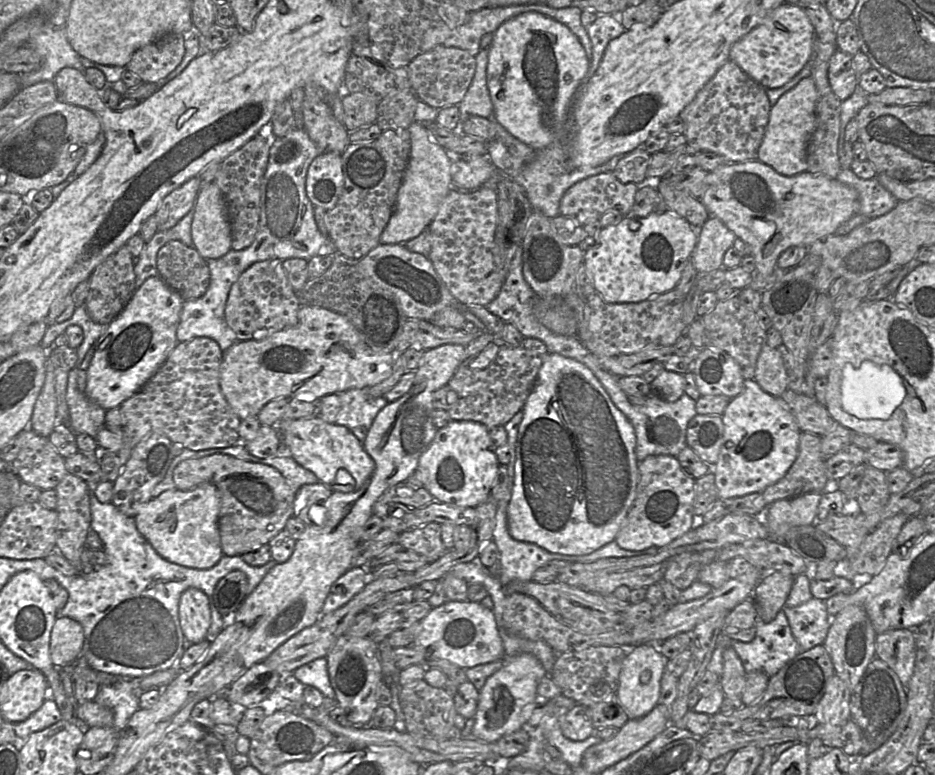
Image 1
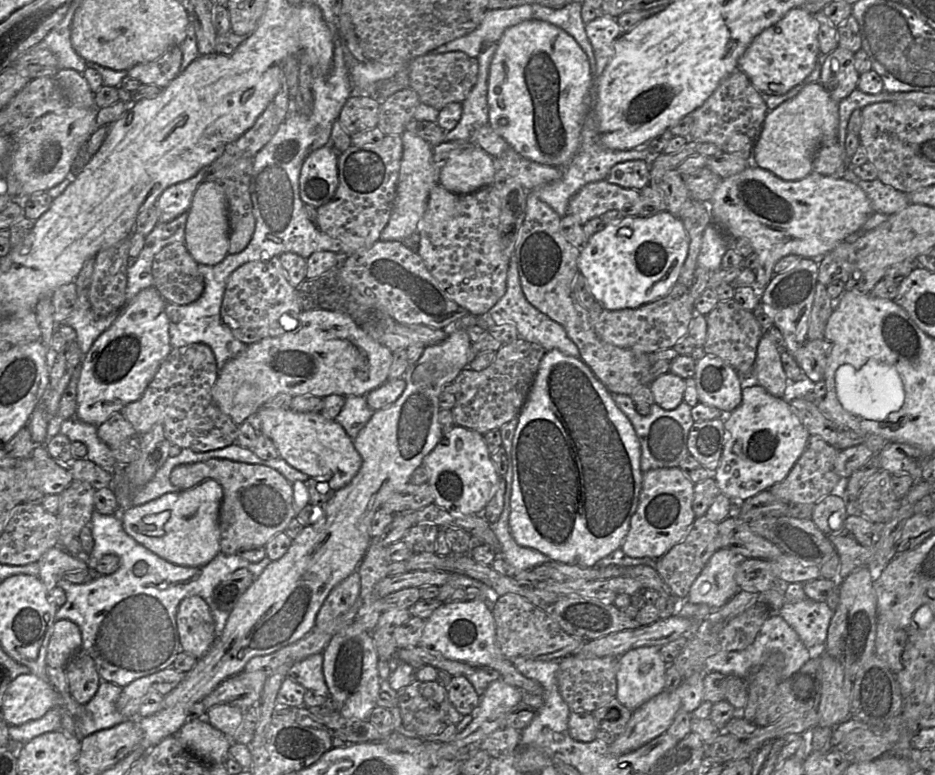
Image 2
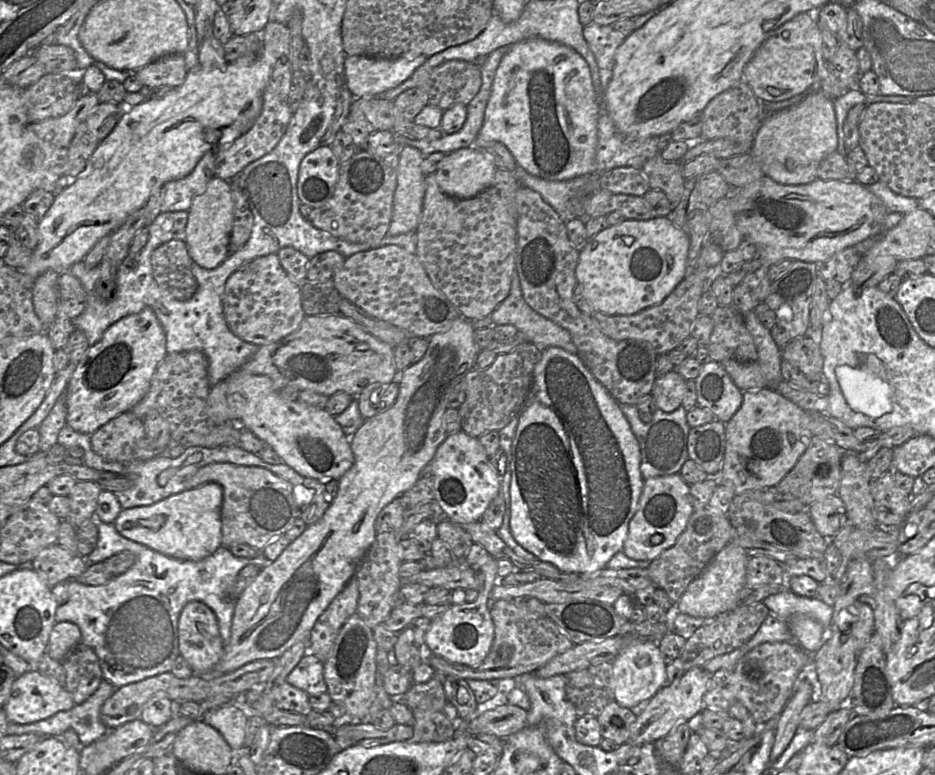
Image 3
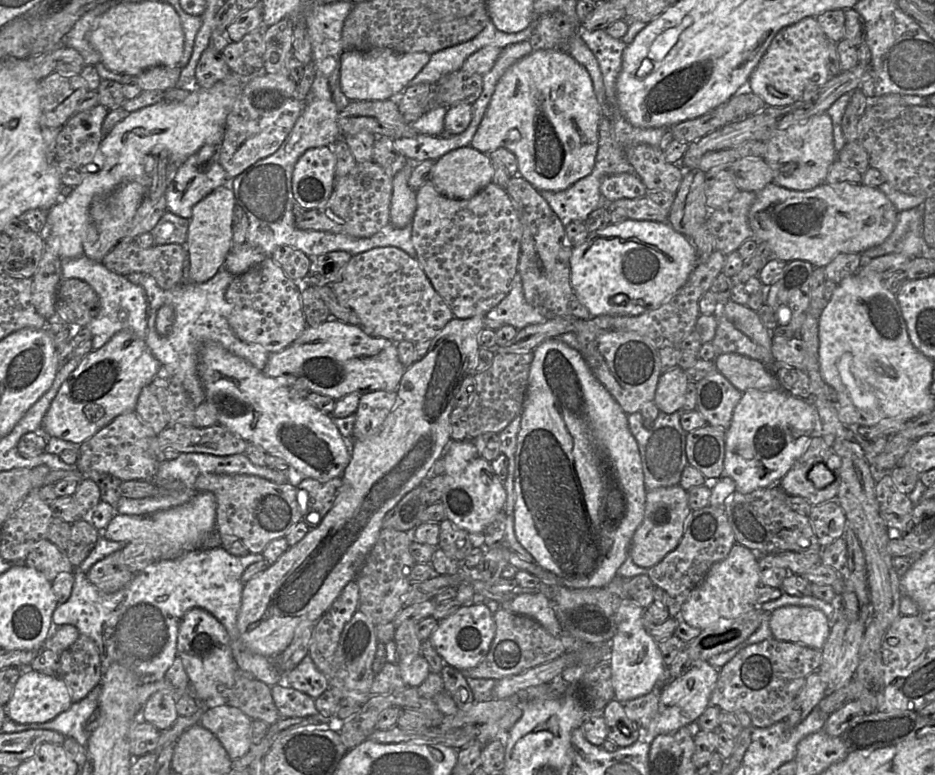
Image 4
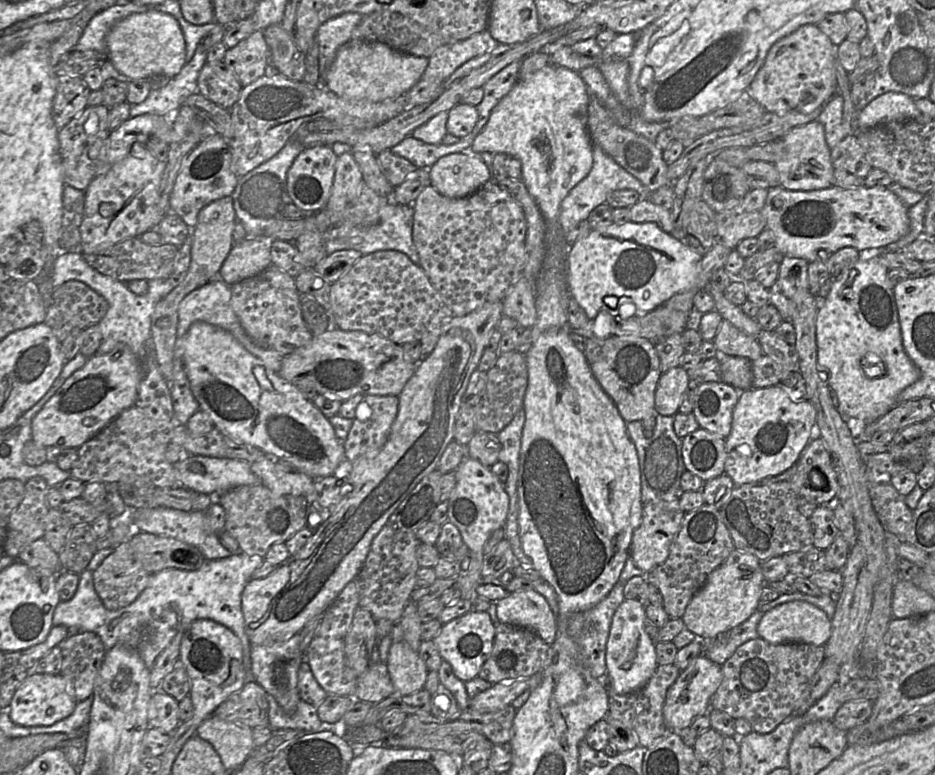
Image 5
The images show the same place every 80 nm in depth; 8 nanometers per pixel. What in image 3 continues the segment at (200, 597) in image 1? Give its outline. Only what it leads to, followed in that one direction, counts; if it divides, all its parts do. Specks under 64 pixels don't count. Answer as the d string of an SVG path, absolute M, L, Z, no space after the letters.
M199 601L185 605L179 618L179 653L192 668L193 675L203 676L213 671L224 653L218 619L209 606Z

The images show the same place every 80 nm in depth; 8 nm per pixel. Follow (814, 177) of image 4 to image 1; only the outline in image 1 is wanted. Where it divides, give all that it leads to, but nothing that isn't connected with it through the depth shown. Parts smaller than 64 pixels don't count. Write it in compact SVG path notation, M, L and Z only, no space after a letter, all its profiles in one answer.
M812 77L798 82L771 107L769 121L757 160L772 167L783 176L794 176L807 171L806 149L816 125L817 90Z

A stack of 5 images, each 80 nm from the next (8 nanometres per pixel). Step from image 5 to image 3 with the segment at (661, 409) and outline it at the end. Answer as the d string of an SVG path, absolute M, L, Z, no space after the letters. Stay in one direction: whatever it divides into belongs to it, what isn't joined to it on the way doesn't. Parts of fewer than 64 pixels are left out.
M673 369L656 378L651 393L657 408L671 413L682 405L685 391L686 380Z

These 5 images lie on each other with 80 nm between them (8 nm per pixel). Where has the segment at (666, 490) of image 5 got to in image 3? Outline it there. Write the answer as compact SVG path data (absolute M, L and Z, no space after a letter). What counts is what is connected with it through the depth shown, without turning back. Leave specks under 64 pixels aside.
M619 403L623 415L630 423L631 430L637 438L641 452L640 471L644 480L657 477L668 476L679 473L681 467L688 457L687 441L690 426L687 423L687 411L681 405L675 411L666 413L657 409L649 423L640 420L639 410L636 405Z

